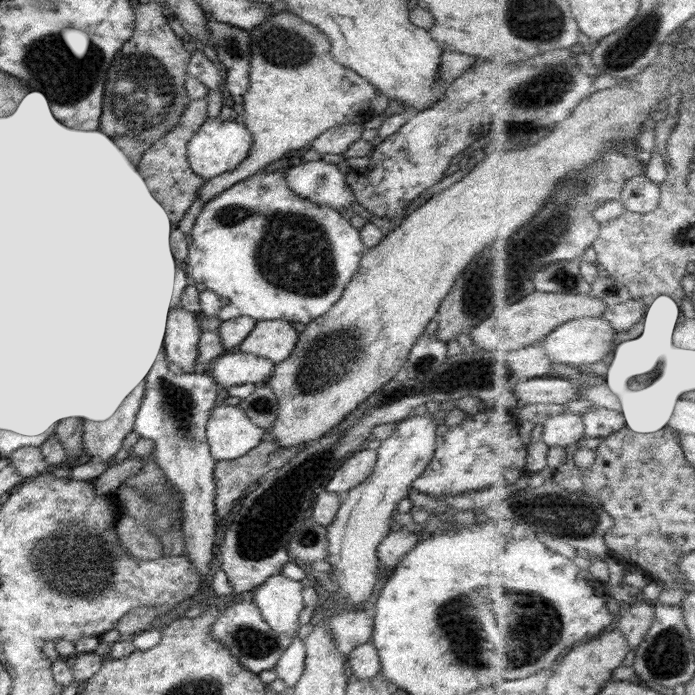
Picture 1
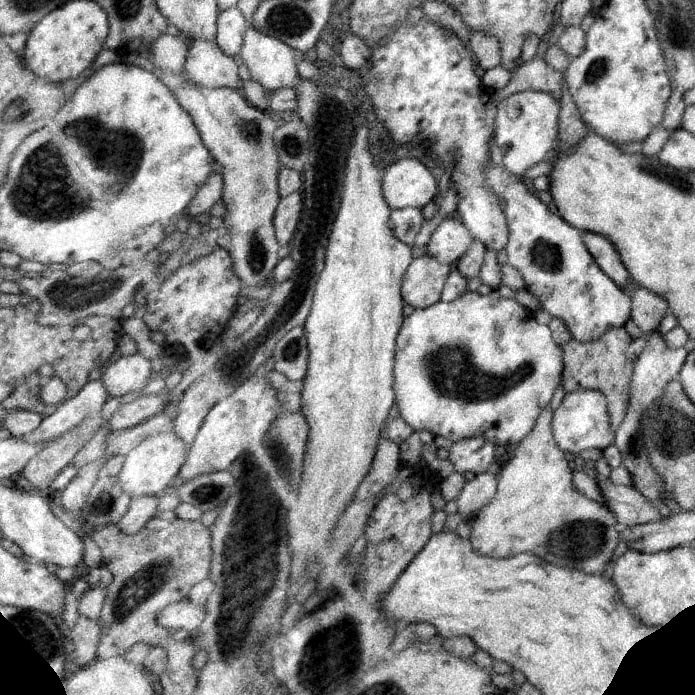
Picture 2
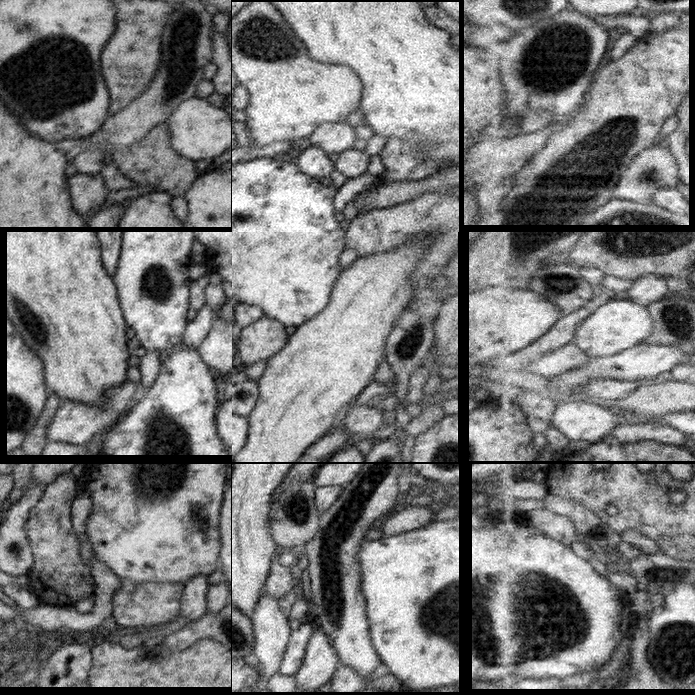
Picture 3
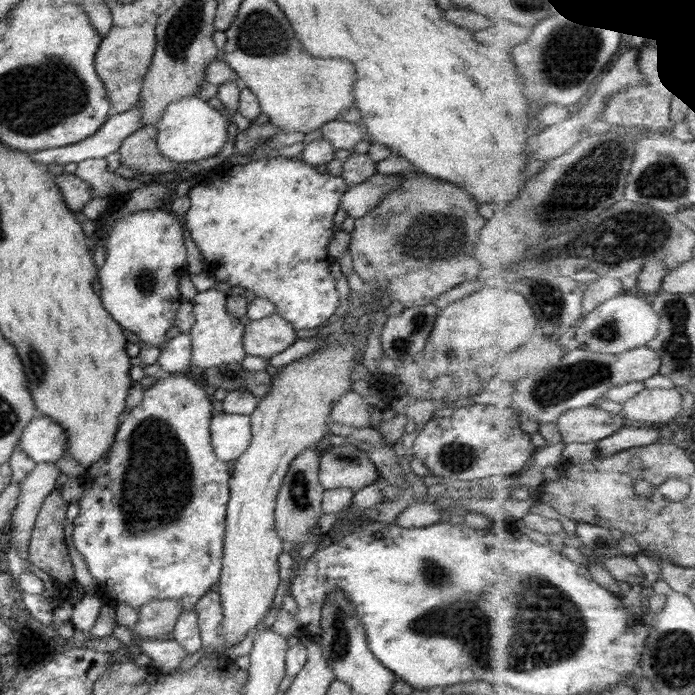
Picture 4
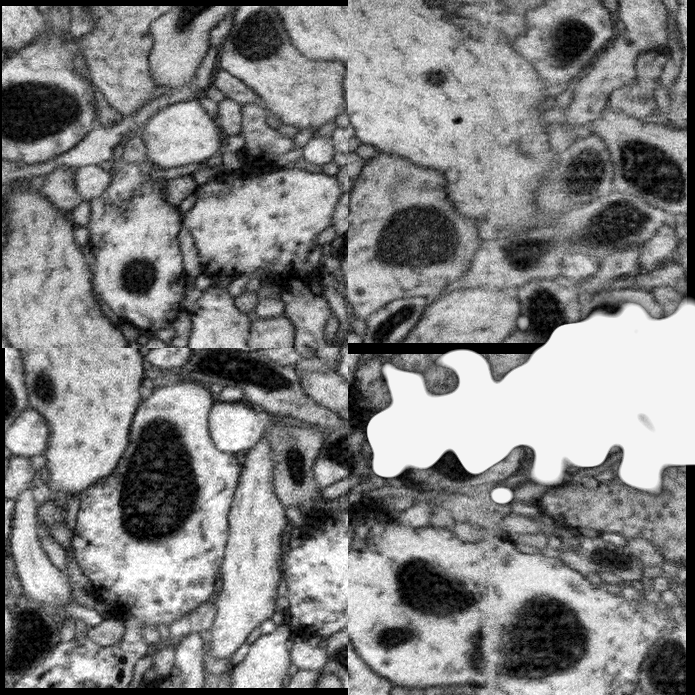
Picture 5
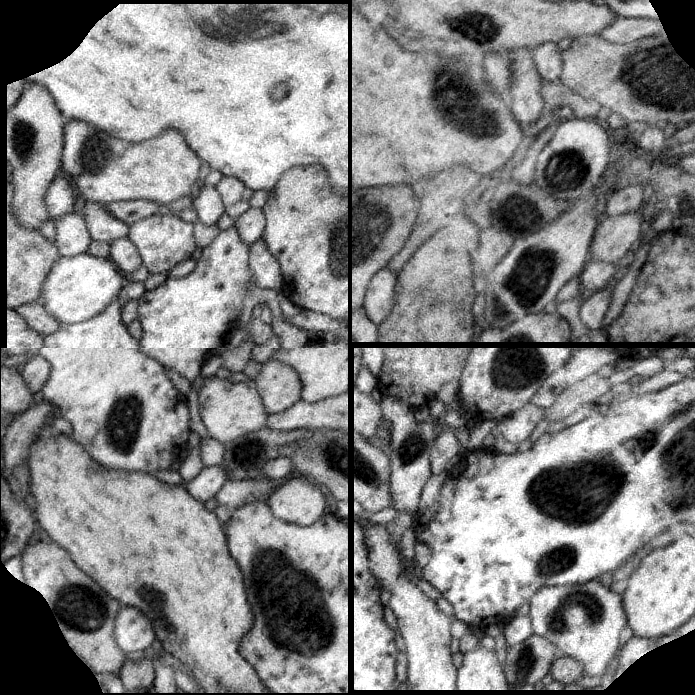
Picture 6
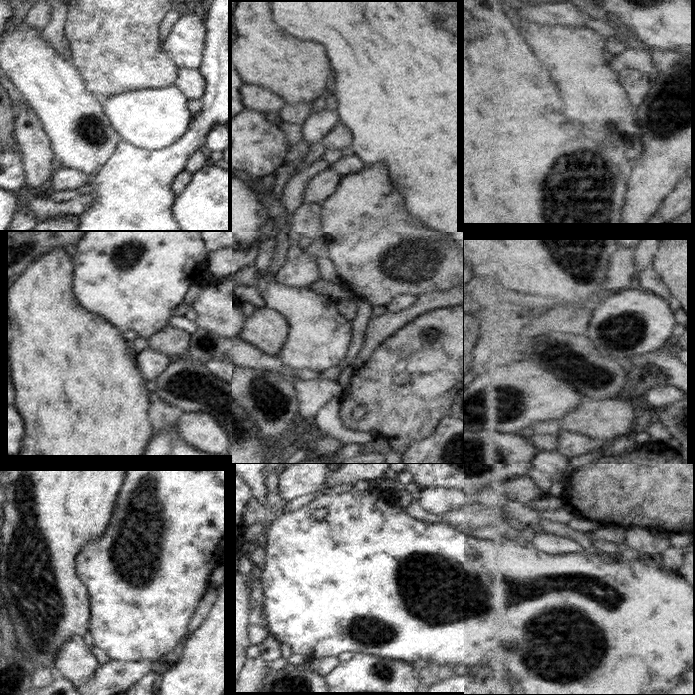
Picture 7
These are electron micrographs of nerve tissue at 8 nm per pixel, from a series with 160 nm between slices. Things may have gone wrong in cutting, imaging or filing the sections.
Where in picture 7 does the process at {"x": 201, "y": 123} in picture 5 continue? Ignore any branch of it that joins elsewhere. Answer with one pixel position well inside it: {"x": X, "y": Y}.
{"x": 152, "y": 119}

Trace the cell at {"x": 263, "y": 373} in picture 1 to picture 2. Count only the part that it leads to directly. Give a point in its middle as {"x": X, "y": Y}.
{"x": 448, "y": 243}

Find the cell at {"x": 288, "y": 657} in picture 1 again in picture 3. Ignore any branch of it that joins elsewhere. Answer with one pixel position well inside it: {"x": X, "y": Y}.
{"x": 292, "y": 661}

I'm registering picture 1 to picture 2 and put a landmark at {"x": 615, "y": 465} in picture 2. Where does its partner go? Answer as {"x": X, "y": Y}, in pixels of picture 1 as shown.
{"x": 206, "y": 86}

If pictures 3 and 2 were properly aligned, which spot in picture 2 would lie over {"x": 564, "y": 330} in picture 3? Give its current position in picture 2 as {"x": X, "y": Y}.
{"x": 185, "y": 447}

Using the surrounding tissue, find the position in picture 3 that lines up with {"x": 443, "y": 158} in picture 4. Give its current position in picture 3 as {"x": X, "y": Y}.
{"x": 439, "y": 160}

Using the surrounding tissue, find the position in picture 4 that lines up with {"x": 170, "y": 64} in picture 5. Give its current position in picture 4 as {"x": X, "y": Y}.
{"x": 169, "y": 58}

